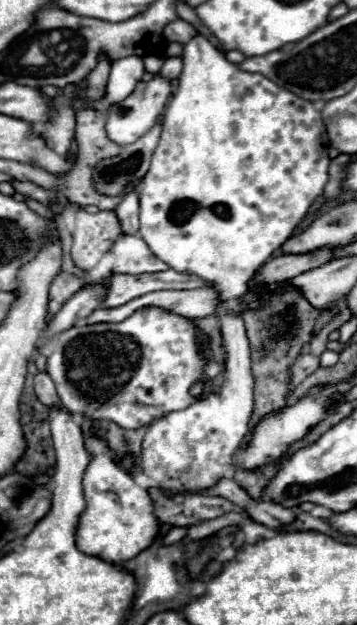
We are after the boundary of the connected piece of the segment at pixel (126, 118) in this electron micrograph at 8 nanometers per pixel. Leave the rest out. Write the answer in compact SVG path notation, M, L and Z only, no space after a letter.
M156 73L150 81L140 81L138 87L134 89L134 93L124 99L118 105L112 105L108 109L108 123L106 123L106 133L108 137L118 143L118 145L130 145L134 141L138 141L142 135L146 135L154 125L158 125L162 121L162 113L164 107L168 103L172 95L172 79Z

